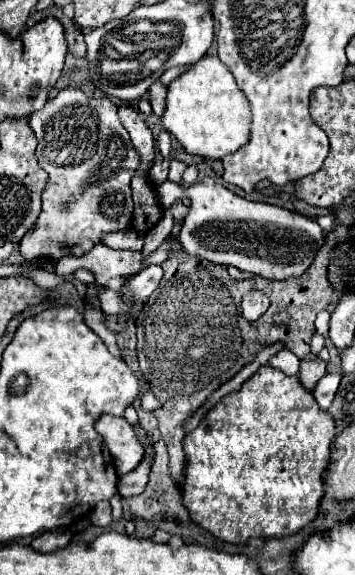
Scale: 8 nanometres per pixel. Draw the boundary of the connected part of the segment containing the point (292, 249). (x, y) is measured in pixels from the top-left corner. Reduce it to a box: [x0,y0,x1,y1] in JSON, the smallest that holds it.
[156,176,325,280]

